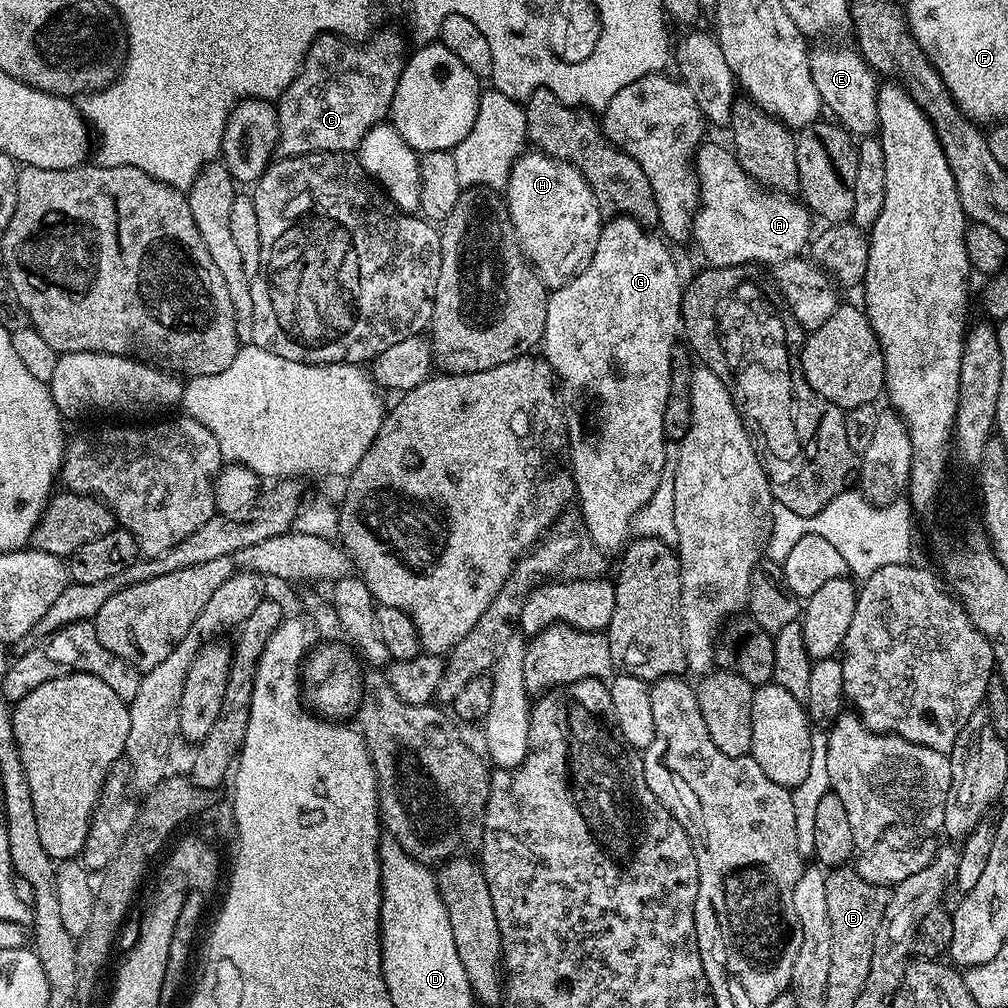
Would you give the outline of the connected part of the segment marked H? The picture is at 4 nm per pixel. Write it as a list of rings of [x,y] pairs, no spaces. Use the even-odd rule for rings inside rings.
[[[525,151],[510,170],[506,203],[516,237],[520,239],[520,249],[549,289],[560,288],[567,280],[571,280],[594,254],[602,227],[602,206],[594,198],[594,190],[590,190],[586,178],[582,178],[574,166],[550,158],[545,152]]]

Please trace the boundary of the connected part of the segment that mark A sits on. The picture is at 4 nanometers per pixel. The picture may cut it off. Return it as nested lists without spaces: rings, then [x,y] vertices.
[[[701,143],[694,157],[694,171],[700,184],[700,206],[692,219],[691,234],[691,239],[696,240],[701,254],[708,259],[707,263],[713,268],[729,268],[753,262],[760,266],[774,266],[803,253],[800,251],[807,246],[808,235],[812,232],[813,217],[807,207],[800,202],[795,204],[791,195],[782,192],[769,191],[767,194],[761,194],[757,185],[746,174],[746,170],[742,170],[731,147],[724,145],[723,148],[720,144],[708,143]]]

